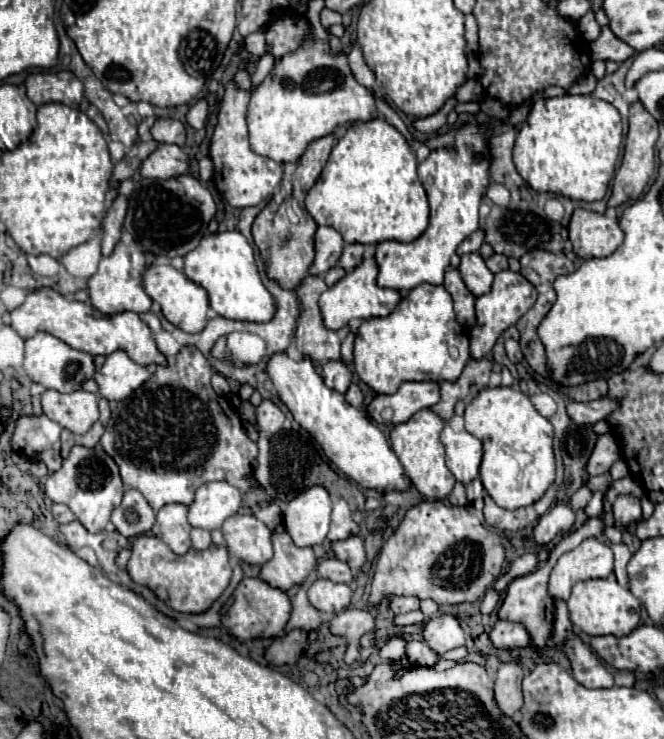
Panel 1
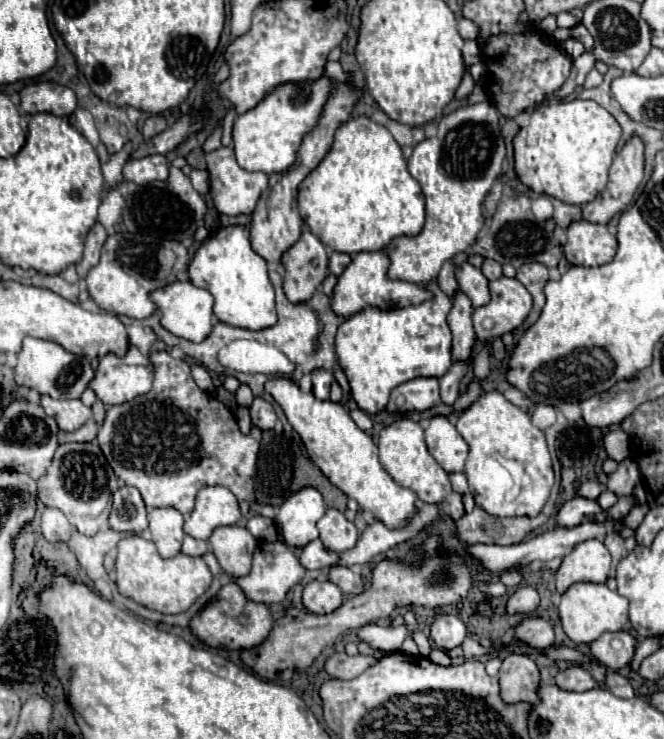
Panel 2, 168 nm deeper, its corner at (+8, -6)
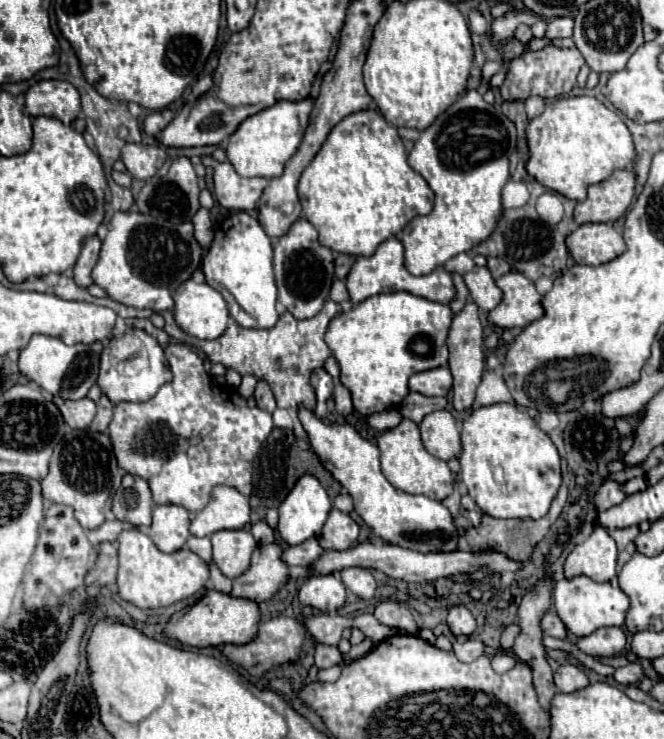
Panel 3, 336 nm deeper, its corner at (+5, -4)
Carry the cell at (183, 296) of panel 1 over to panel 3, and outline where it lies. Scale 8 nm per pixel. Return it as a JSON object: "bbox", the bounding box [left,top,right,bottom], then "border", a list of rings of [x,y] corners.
{"bbox":[173,280,227,340],"border":[[[187,280],[173,292],[173,300],[175,320],[187,334],[213,340],[227,330],[227,302],[209,284],[195,284],[193,280]]]}

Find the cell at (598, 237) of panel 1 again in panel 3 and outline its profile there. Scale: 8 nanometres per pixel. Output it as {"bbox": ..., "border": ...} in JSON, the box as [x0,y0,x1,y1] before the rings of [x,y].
{"bbox":[567,224,625,266],"border":[[[583,224],[567,236],[567,250],[577,264],[599,266],[621,256],[625,242],[613,224]]]}

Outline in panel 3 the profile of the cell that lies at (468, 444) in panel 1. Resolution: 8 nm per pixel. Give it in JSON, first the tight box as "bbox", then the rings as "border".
{"bbox":[419,410,461,460],"border":[[[437,410],[433,414],[427,414],[419,428],[423,446],[429,450],[429,454],[441,460],[451,460],[461,452],[459,428],[451,412]]]}

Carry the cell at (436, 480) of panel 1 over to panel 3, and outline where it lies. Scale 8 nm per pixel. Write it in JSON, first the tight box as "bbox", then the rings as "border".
{"bbox":[377,418,453,500],"border":[[[403,418],[399,426],[385,430],[379,436],[377,446],[381,450],[381,470],[385,470],[385,478],[401,492],[407,494],[423,494],[433,500],[443,500],[453,492],[453,476],[445,460],[431,456],[419,436],[419,426],[413,420]]]}

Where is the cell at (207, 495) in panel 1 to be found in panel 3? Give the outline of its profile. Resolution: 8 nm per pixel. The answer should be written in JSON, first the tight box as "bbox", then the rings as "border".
{"bbox":[191,486,249,536],"border":[[[215,486],[209,504],[193,518],[191,534],[209,536],[219,530],[239,530],[249,524],[249,500],[231,486]]]}

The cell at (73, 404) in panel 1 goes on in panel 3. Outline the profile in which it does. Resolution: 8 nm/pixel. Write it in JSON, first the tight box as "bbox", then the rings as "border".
{"bbox":[53,396,95,428],"border":[[[59,396],[53,398],[57,408],[61,410],[65,422],[71,428],[89,428],[89,424],[95,418],[95,402],[91,398],[81,398],[81,400],[63,400]]]}

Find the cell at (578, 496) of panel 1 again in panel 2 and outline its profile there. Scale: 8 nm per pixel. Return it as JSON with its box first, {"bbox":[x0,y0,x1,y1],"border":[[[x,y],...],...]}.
{"bbox":[576,480,606,500],"border":[[[588,480],[588,482],[580,484],[580,488],[578,488],[576,496],[586,498],[586,500],[594,500],[594,498],[598,498],[598,494],[600,494],[600,492],[604,492],[604,490],[606,490],[606,486],[602,486],[602,484],[594,482],[594,480]]]}

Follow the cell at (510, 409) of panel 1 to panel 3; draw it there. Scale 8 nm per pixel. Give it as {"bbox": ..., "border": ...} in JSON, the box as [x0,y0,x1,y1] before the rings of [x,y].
{"bbox":[459,404,561,518],"border":[[[491,404],[491,406],[481,406],[477,410],[471,412],[471,416],[463,422],[463,428],[461,428],[461,446],[463,446],[463,452],[459,456],[459,464],[461,464],[461,482],[467,486],[467,492],[469,496],[475,500],[475,504],[483,510],[483,514],[489,514],[493,518],[543,518],[547,512],[549,512],[549,506],[553,502],[553,498],[557,496],[557,490],[561,486],[561,458],[559,458],[559,452],[555,448],[555,444],[551,442],[551,438],[535,424],[535,420],[531,416],[527,416],[521,408],[517,408],[515,404]]]}

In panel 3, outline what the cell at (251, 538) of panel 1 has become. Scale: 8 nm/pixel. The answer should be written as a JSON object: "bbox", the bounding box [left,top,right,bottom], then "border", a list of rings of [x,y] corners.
{"bbox":[211,530,257,578],"border":[[[219,530],[211,536],[211,544],[213,562],[227,578],[241,576],[249,568],[251,554],[257,548],[249,530]]]}

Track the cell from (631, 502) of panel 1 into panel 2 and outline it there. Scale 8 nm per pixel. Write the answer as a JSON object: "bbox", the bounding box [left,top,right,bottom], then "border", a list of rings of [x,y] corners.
{"bbox":[608,458,638,498],"border":[[[626,458],[624,462],[618,464],[618,470],[608,476],[608,490],[614,492],[618,498],[630,496],[636,484],[632,476],[638,476],[638,466],[630,458]]]}

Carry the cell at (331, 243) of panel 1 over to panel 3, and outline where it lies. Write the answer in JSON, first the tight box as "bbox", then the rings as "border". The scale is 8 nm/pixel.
{"bbox":[273,218,333,318],"border":[[[299,218],[281,238],[277,238],[273,246],[273,270],[279,290],[279,302],[295,318],[313,318],[323,308],[333,284],[333,252],[319,244],[317,230],[311,222]]]}

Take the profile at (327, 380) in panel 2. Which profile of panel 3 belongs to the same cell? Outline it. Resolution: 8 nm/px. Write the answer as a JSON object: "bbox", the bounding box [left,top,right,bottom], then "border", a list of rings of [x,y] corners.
{"bbox":[311,368,333,414],"border":[[[317,368],[311,374],[311,386],[317,396],[317,412],[321,414],[321,410],[325,410],[325,402],[333,394],[333,378],[325,372],[325,368]]]}

